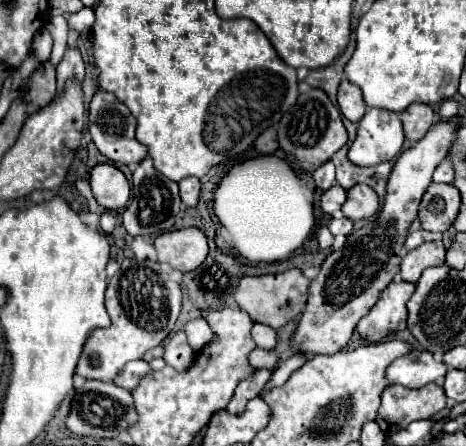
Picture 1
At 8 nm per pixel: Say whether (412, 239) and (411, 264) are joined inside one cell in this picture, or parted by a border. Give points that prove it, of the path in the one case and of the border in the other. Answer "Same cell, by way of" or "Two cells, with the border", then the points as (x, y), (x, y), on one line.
Two cells, with the border (404, 253), (407, 253), (412, 249), (416, 249), (416, 247), (419, 247), (424, 243), (442, 240)

